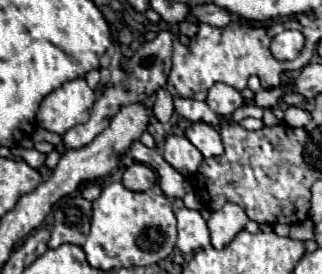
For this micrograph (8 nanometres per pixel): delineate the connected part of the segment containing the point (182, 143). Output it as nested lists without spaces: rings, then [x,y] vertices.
[[[168,135],[164,143],[164,159],[182,175],[192,175],[198,165],[202,163],[200,151],[184,137],[178,135]]]

